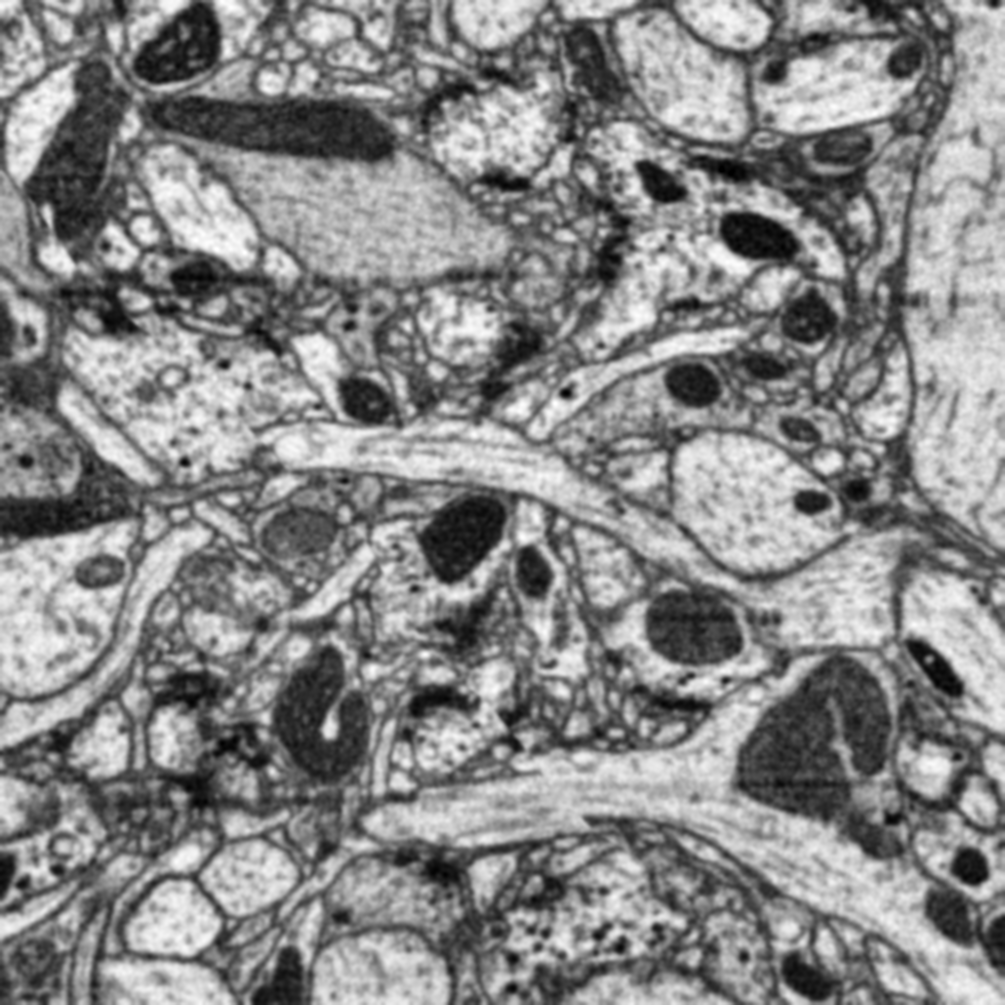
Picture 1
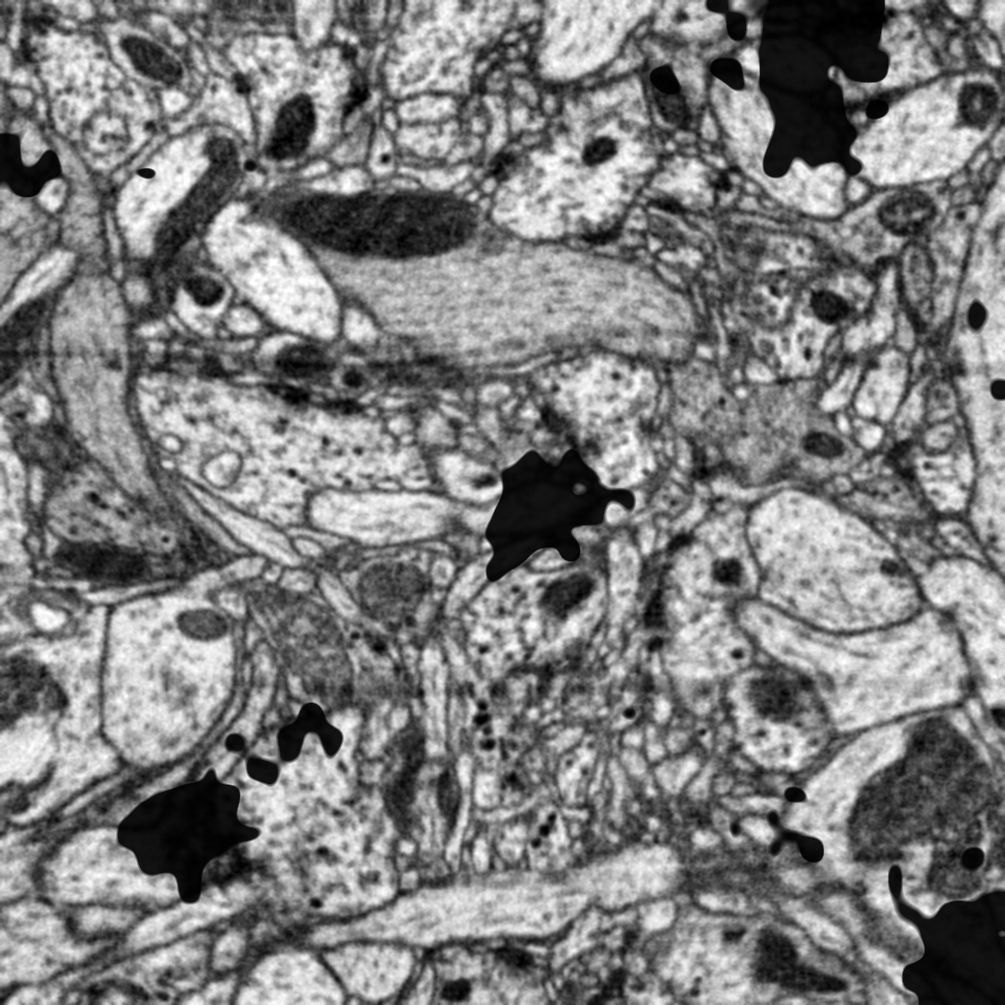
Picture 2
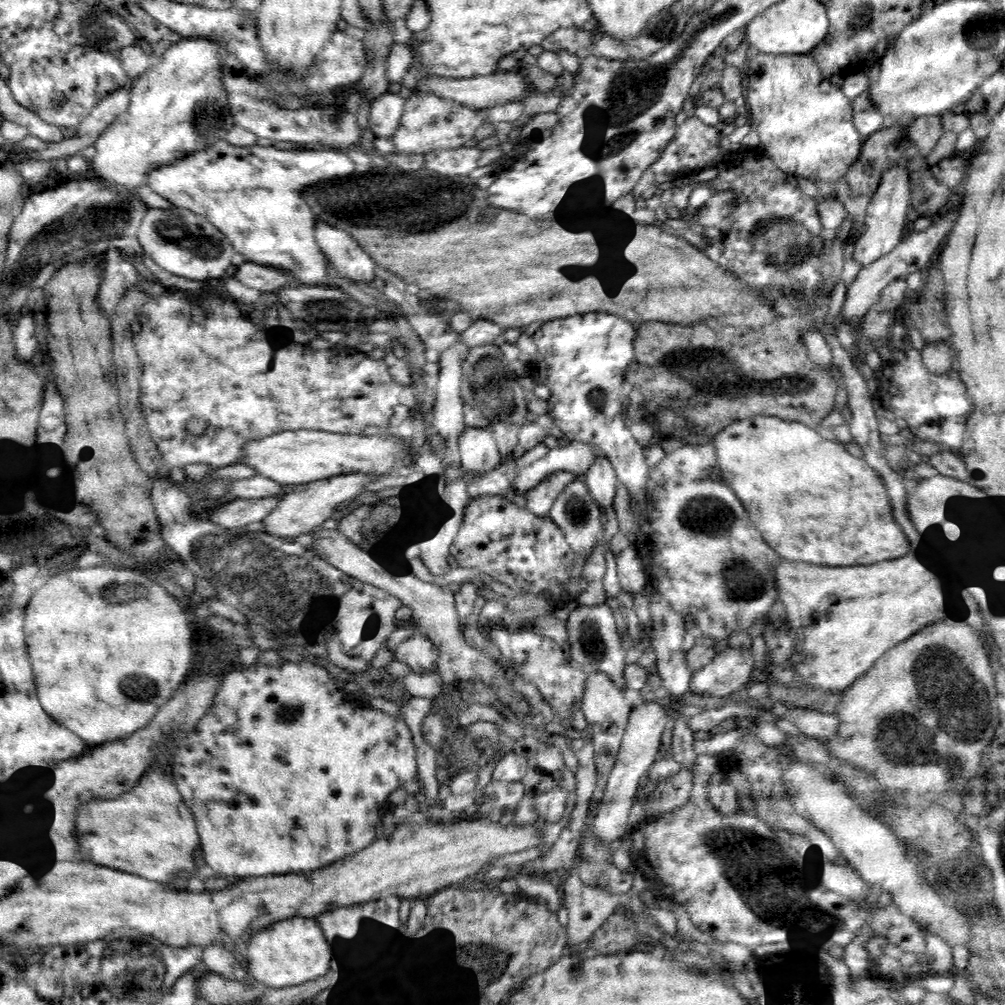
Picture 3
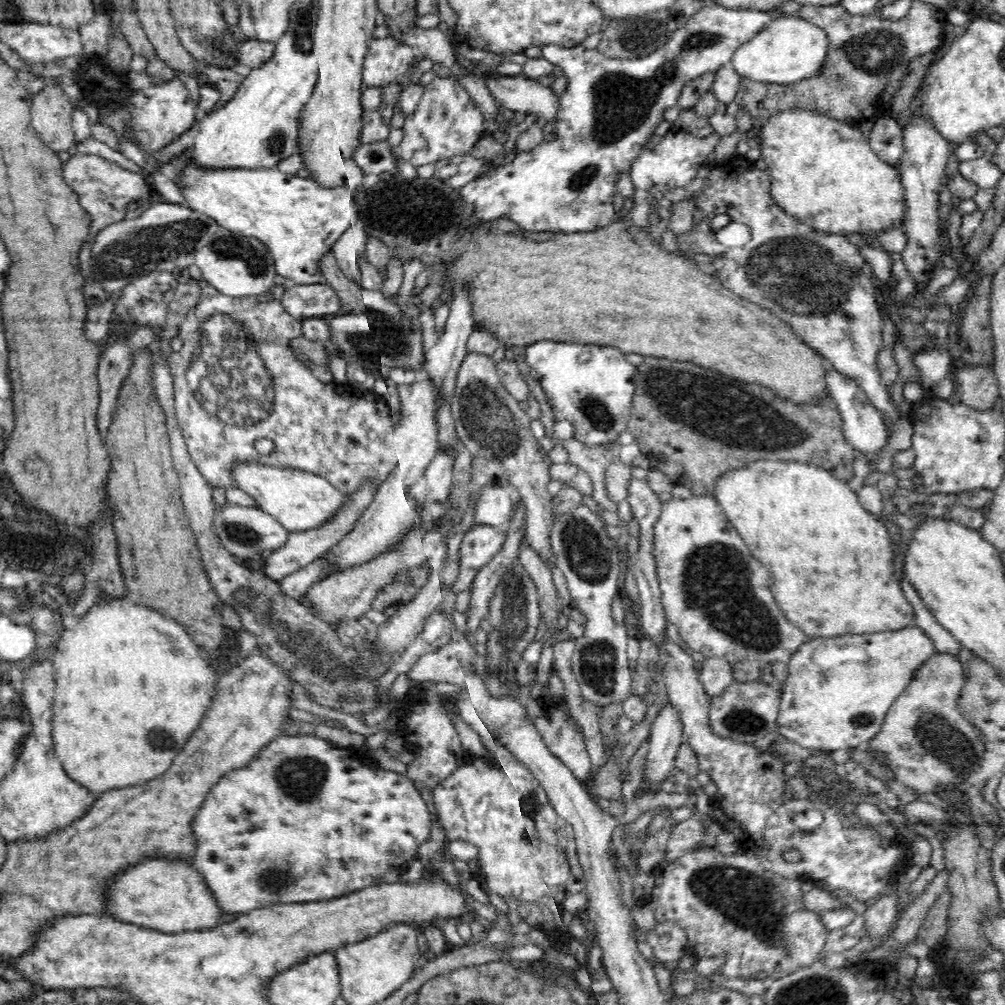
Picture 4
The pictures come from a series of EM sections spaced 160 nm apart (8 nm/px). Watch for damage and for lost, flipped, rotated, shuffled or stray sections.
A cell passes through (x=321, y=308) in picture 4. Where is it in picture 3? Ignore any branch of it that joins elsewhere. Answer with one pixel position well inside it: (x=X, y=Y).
(x=266, y=281)

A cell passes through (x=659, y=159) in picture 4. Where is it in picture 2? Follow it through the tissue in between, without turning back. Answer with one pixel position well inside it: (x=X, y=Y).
(x=686, y=183)

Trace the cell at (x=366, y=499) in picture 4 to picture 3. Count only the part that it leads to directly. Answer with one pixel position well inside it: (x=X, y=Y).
(x=238, y=513)

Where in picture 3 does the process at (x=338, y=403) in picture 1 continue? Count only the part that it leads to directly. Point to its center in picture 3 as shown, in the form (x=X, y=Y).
(x=478, y=452)

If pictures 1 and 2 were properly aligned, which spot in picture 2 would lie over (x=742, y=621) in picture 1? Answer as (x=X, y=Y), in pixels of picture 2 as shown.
(x=832, y=689)

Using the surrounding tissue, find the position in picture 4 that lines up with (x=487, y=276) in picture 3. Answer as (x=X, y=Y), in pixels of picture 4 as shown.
(x=481, y=294)

